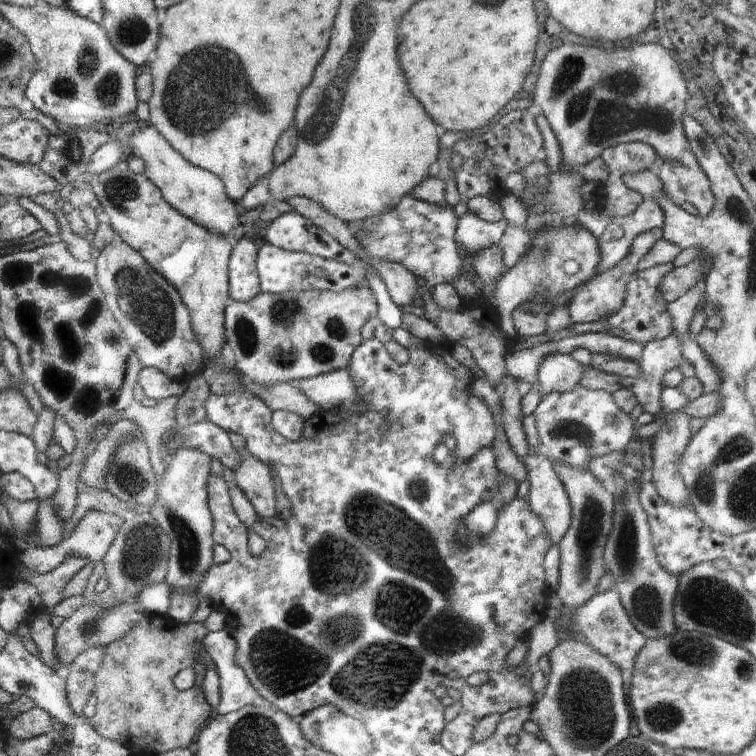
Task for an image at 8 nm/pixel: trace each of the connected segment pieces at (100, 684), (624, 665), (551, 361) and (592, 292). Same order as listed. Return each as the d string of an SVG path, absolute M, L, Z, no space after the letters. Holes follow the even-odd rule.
M151 615L148 622L136 625L126 636L113 640L103 648L103 663L95 674L94 693L98 698L96 714L89 719L94 730L112 740L122 739L124 743L150 746L154 752L162 755L168 755L173 748L187 748L213 715L201 686L206 671L205 663L201 660L205 650L202 640L208 632L201 621L180 624L170 616ZM186 668L196 670L196 683L190 690L180 692L172 680Z
M616 589L598 592L578 610L576 619L572 612L572 616L568 616L560 626L556 625L556 627L559 631L559 640L574 638L574 636L578 636L578 640L586 640L600 654L608 656L626 678L632 675L634 660L642 650L642 646L646 644L644 636L630 622Z
M555 353L547 357L538 368L538 390L542 396L553 391L570 391L579 385L582 376L582 365L570 355Z
M657 228L636 236L627 256L613 268L600 271L589 282L573 291L573 298L568 304L569 316L574 323L592 323L600 321L611 313L617 312L623 304L625 289L631 276L637 271L638 262L652 250L658 239L663 238L663 230Z

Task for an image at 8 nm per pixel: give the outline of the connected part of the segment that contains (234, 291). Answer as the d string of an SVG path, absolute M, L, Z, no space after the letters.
M245 236L234 246L228 262L229 297L233 301L247 302L261 293L256 256L256 246Z

